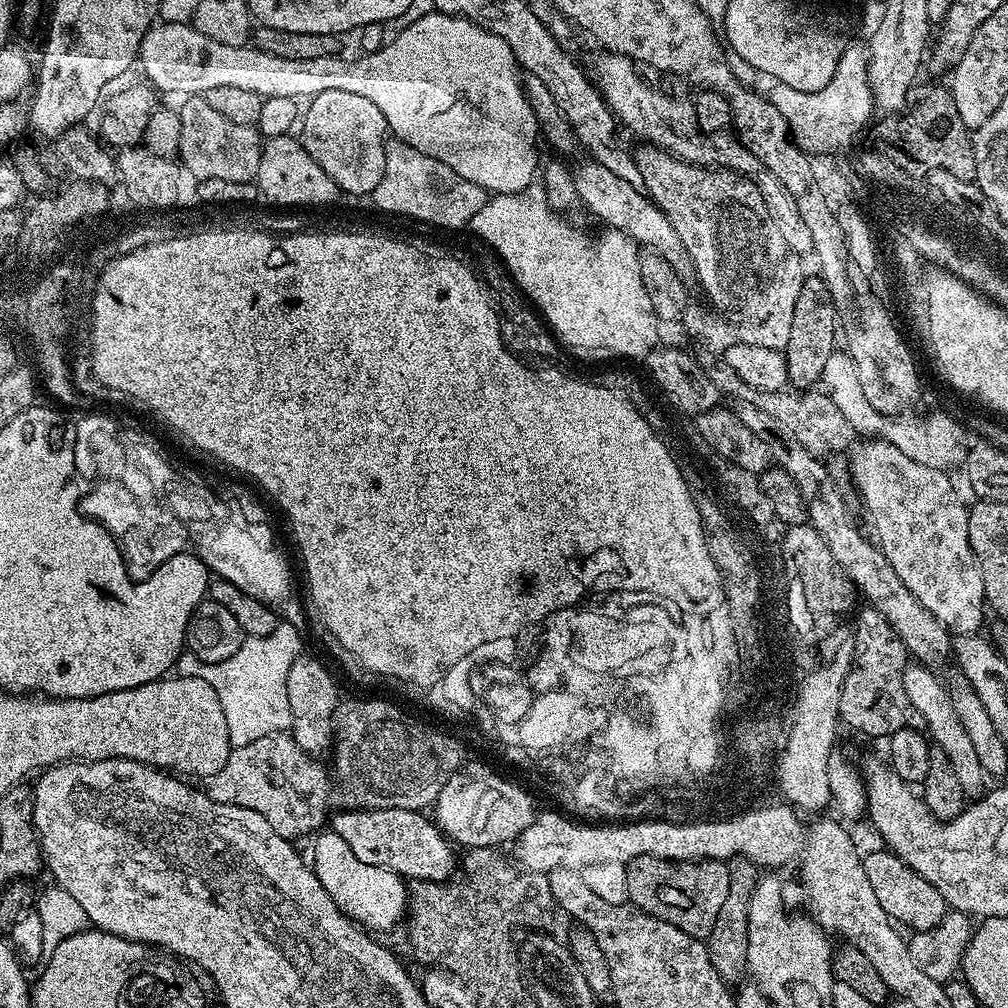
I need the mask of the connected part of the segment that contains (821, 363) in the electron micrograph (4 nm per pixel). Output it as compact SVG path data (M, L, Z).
M805 279L802 290L798 294L798 302L794 302L794 323L790 326L790 342L782 350L784 361L788 370L788 382L796 390L812 390L824 379L826 361L830 359L830 354L838 344L838 309L832 302L832 295L829 294L823 279Z

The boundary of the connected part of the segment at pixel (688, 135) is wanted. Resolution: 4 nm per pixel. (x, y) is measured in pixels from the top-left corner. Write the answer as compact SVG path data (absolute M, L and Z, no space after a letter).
M596 50L592 56L591 79L599 89L601 96L604 97L604 101L608 103L608 109L612 111L617 121L623 127L625 124L634 135L640 136L636 138L653 144L655 148L660 148L664 152L669 152L678 160L685 160L687 164L731 170L737 176L751 180L762 194L770 218L774 218L774 222L782 230L785 245L796 254L811 253L810 230L806 222L802 222L802 214L798 206L794 206L794 198L786 190L786 186L782 186L782 182L774 178L774 174L770 174L770 170L766 170L766 166L762 166L762 162L754 158L754 154L750 154L750 150L746 150L746 146L742 146L735 135L727 131L705 135L696 121L691 99L679 100L676 96L667 96L662 89L647 84L640 77L639 71L641 72L641 69L635 60L626 58L617 52Z

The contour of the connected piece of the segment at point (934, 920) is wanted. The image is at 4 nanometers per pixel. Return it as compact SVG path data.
M886 848L881 849L866 852L862 862L866 878L869 879L870 886L873 887L874 894L877 895L878 902L882 905L882 910L885 910L895 923L903 927L908 926L911 931L925 932L936 928L948 913L942 894L917 872L910 870L892 851Z

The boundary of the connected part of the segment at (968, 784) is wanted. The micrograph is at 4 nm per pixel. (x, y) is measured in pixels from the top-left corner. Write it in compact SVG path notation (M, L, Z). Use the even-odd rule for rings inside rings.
M920 662L909 663L904 670L904 685L906 686L906 698L922 714L924 728L930 737L931 743L950 758L950 766L954 770L954 775L958 778L958 783L962 785L965 797L979 798L986 791L986 773L982 770L982 762L978 762L978 754L974 750L974 745L970 742L970 737L966 735L966 728L958 719L958 712L954 710L951 693L945 683L935 676L931 667Z

